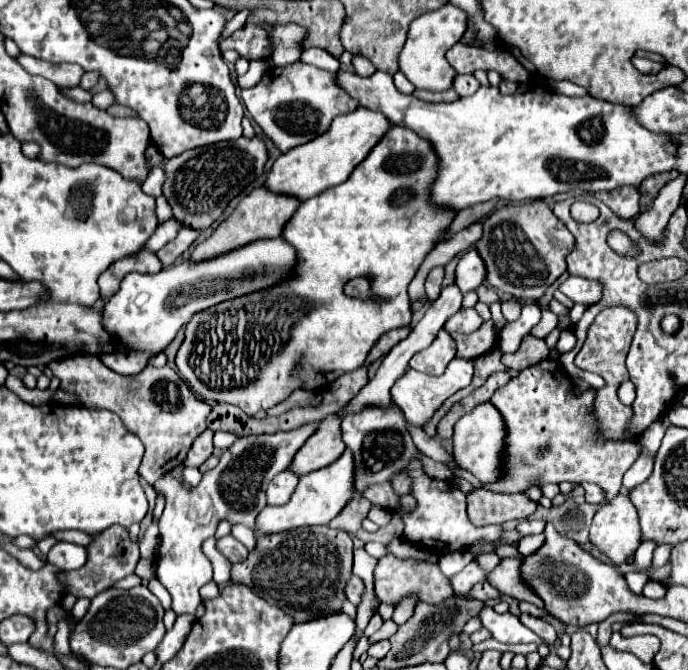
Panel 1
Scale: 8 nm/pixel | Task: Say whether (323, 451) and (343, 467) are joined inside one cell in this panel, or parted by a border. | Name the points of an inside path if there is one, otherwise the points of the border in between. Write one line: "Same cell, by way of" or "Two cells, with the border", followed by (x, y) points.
Two cells, with the border (302, 476), (331, 465), (347, 449)

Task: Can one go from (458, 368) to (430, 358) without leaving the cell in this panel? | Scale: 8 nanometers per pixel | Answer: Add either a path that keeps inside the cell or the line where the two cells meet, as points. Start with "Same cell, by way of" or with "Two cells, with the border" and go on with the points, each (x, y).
Two cells, with the border (408, 368), (426, 373), (427, 375), (441, 376), (447, 370), (447, 365), (456, 356)

